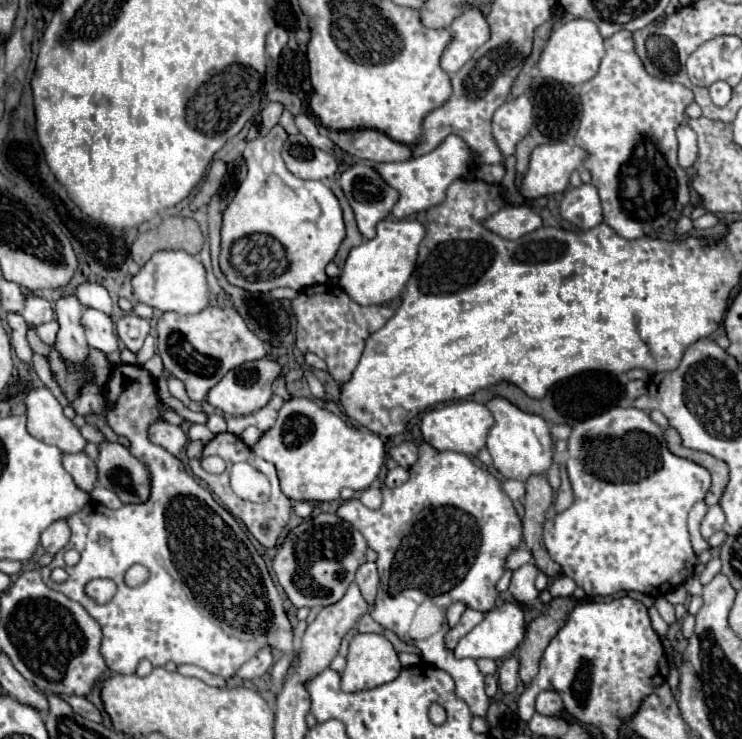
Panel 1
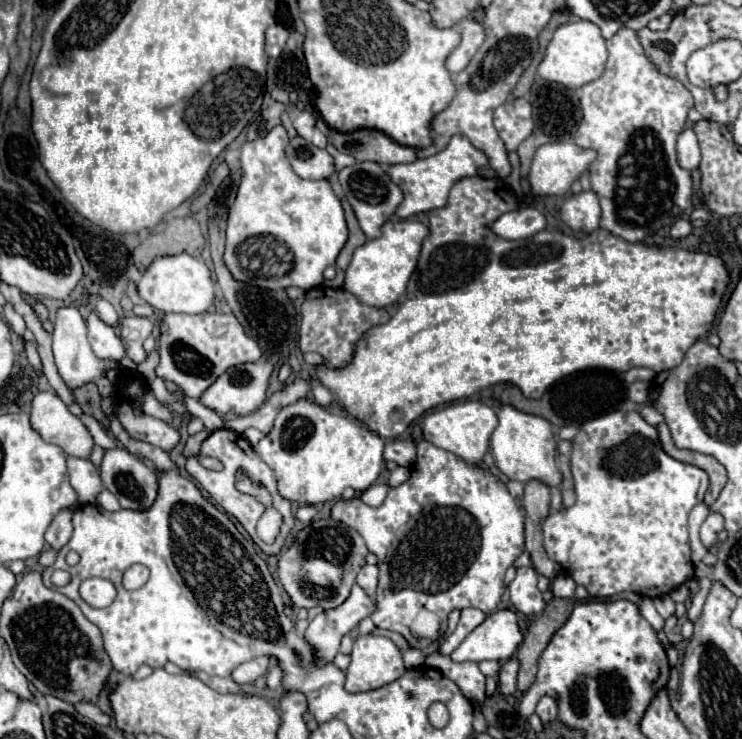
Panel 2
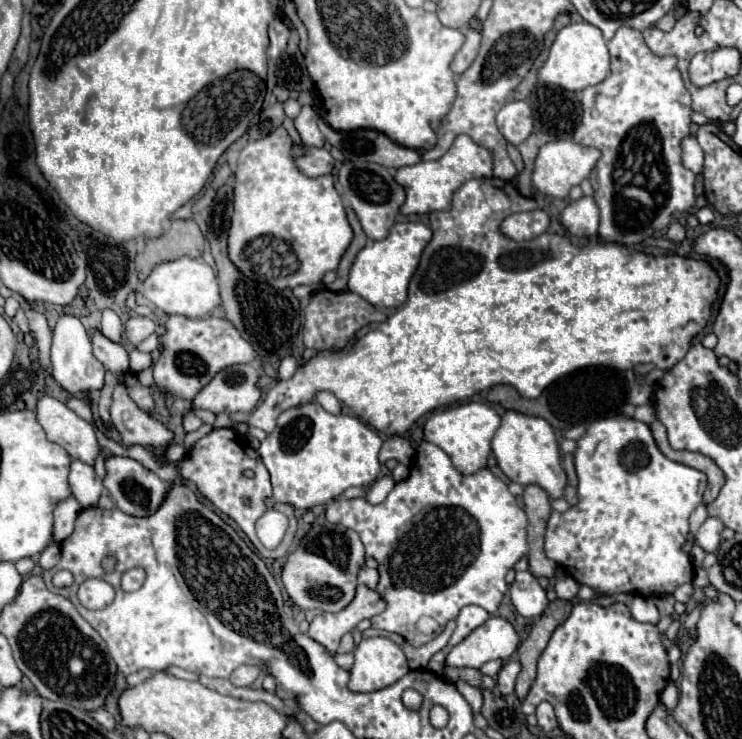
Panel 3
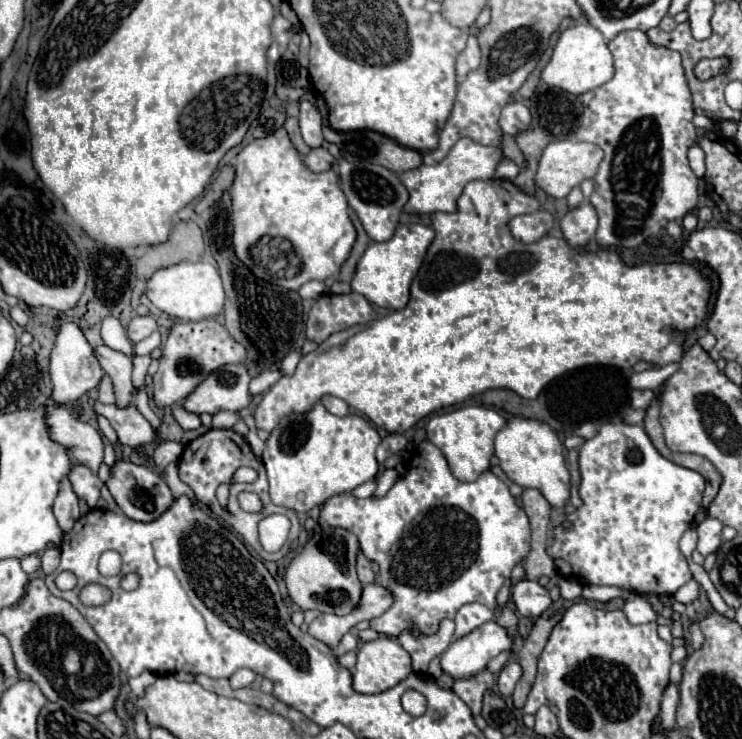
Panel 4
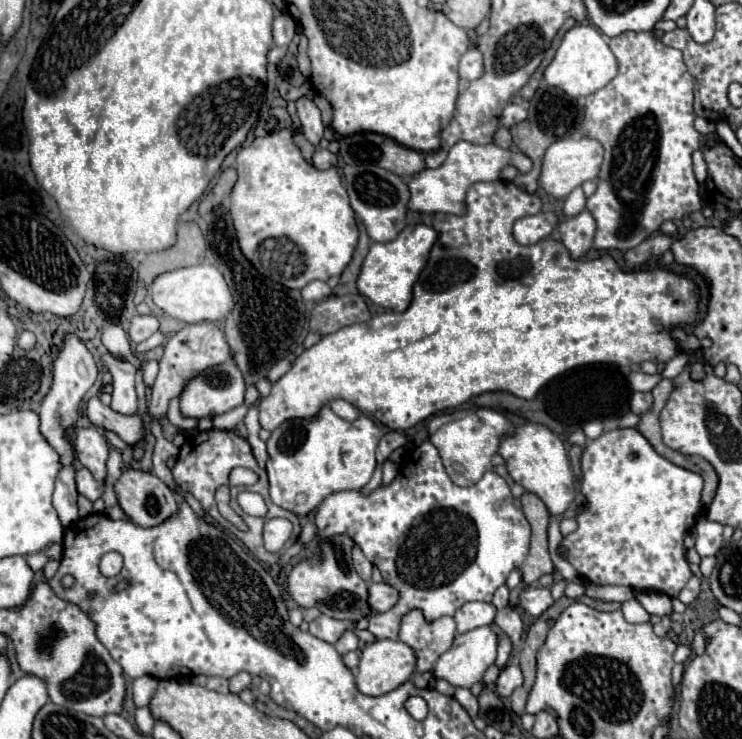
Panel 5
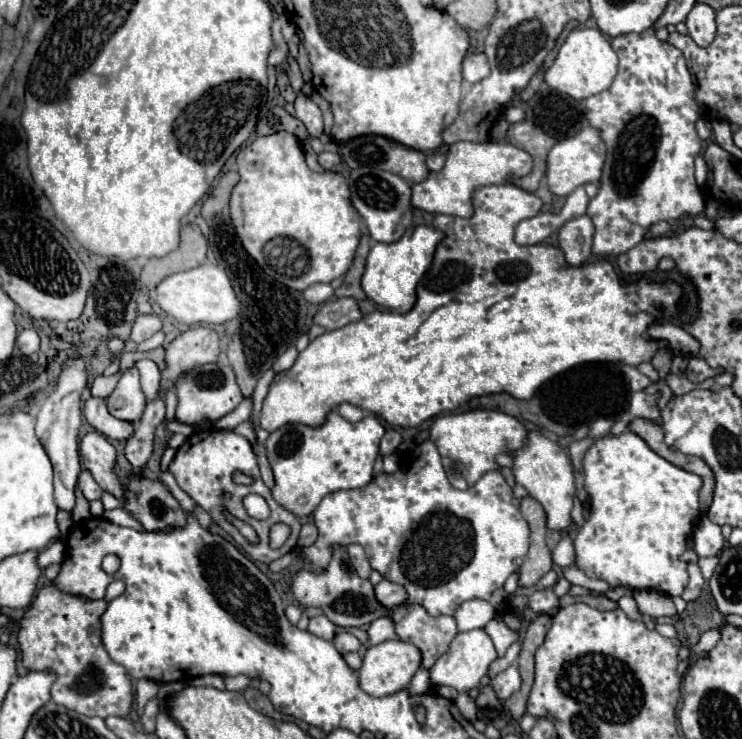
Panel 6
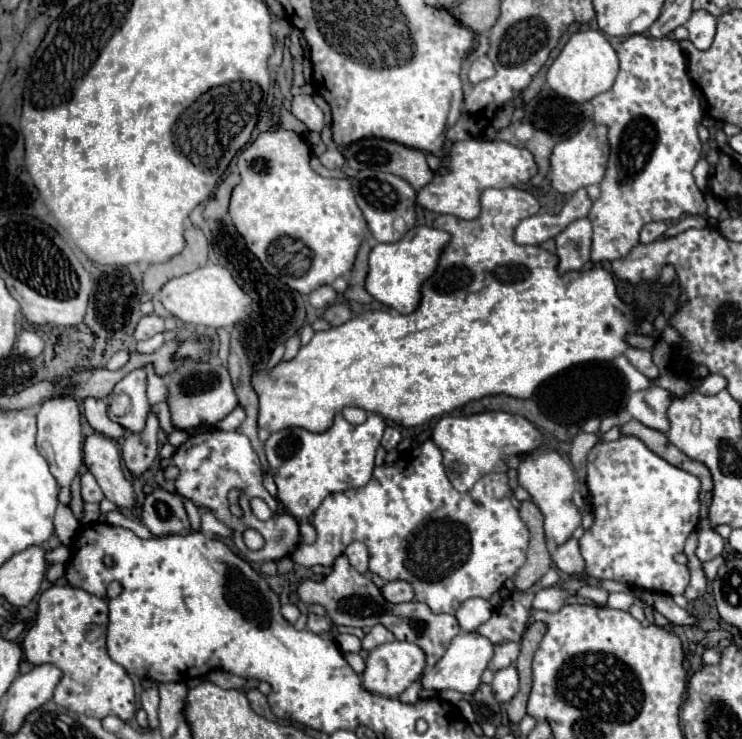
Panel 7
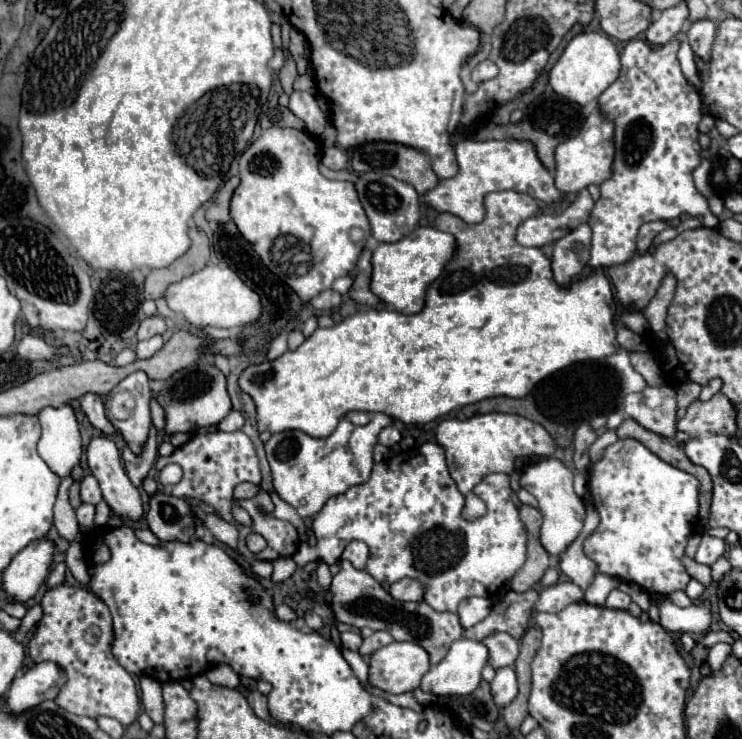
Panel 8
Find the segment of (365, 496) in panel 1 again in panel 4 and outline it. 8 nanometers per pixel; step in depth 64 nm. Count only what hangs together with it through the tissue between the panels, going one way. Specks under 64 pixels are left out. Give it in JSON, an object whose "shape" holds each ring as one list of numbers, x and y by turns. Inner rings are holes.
{"shape":[[384,470,384,472,378,476,378,480,376,480,376,490,374,490,372,496,374,496,374,498,382,498,382,496,394,486,396,478,398,478,396,470]]}

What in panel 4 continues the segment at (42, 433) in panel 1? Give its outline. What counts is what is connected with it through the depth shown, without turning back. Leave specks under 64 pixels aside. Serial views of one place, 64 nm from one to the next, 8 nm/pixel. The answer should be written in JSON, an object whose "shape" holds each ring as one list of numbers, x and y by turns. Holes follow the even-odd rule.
{"shape":[[54,402,44,404,44,420,54,442,62,444,76,462,88,466,92,472,98,472,104,456,104,444,96,428,78,420,70,408]]}

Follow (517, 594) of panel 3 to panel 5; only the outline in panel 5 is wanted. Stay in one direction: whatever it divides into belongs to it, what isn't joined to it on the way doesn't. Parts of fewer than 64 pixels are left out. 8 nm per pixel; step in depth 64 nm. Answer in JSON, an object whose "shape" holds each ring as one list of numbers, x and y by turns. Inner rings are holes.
{"shape":[[524,586,518,598,520,598,522,610,530,616,540,616,544,610,548,610,554,604,550,590,542,586]]}

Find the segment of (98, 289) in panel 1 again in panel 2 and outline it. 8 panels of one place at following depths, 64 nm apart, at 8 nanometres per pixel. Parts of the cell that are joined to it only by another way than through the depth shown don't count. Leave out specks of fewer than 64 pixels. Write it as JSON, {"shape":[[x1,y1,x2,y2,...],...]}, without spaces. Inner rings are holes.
{"shape":[[88,294,88,302,94,304,94,310,100,314,100,318,106,324,110,324,110,326,116,326,118,324,118,314,116,314,114,306,106,298,102,298,100,294]]}

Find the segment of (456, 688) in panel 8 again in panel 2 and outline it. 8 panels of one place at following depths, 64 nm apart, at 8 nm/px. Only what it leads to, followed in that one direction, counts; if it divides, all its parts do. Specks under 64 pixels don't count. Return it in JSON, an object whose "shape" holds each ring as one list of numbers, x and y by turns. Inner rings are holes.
{"shape":[[502,608,488,614,486,620,476,626,462,644,450,654,454,662,482,662,482,660,508,660,518,644,522,642,518,614,514,610]]}

